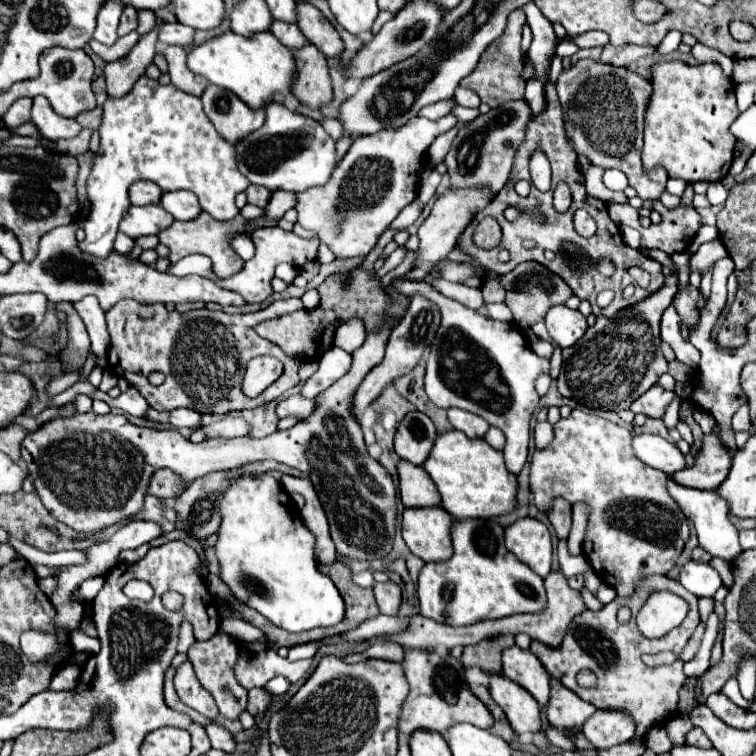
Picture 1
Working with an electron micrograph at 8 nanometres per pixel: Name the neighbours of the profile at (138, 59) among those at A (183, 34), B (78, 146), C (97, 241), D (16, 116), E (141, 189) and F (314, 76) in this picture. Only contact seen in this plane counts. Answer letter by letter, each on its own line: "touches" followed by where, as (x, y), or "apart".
A: touches (157, 32)
B: apart
C: touches (129, 91)
D: apart
E: apart
F: apart

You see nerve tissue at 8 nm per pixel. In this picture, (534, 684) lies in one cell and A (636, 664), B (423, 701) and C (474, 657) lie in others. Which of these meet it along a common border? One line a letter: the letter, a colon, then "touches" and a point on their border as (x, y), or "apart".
A: touches (541, 662)
B: apart
C: touches (501, 658)

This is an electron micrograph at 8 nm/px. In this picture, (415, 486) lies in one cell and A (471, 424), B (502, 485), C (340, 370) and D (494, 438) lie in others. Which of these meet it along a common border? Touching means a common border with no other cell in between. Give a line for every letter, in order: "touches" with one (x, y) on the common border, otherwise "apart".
A: apart
B: touches (434, 483)
C: apart
D: apart

